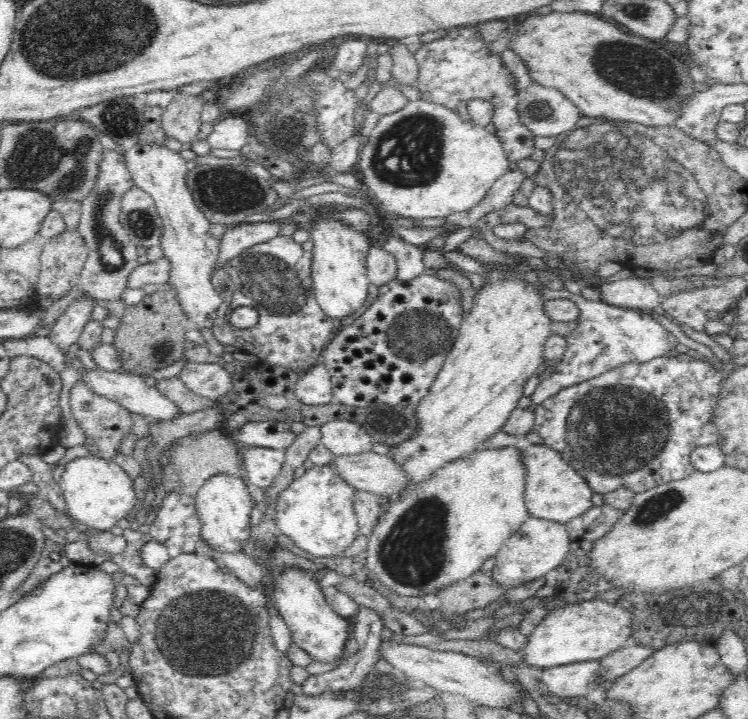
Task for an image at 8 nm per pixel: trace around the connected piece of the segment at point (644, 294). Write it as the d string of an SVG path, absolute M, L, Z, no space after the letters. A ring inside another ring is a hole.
M624 278L613 282L596 283L600 292L600 300L615 307L635 309L642 312L650 312L661 304L661 296L652 287L652 283L634 279Z

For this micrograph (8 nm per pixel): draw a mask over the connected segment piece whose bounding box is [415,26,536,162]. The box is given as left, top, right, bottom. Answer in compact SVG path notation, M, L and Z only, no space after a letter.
M468 26L449 29L441 38L429 44L421 44L418 52L415 54L415 58L418 62L420 72L416 87L420 90L421 99L441 104L462 117L462 121L468 122L471 121L471 117L468 115L468 102L472 100L490 101L494 106L495 112L489 129L499 138L509 162L518 162L518 160L524 160L524 158L532 156L532 153L536 150L536 146L534 145L536 135L521 123L517 108L519 91L516 89L515 79L505 67L501 56L490 52L490 48L486 46L484 40L480 37L478 27Z

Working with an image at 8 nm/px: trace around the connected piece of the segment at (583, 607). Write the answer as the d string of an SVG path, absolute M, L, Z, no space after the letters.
M599 599L568 604L550 610L526 638L523 648L523 664L536 668L563 666L590 660L601 661L608 654L633 642L632 612Z

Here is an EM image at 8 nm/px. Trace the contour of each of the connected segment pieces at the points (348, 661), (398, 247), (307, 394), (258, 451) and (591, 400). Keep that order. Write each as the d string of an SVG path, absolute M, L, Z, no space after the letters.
M359 606L359 612L354 618L354 638L359 643L359 649L352 656L346 655L340 660L340 667L332 669L331 672L325 674L311 675L302 685L299 690L306 696L318 696L324 693L336 691L351 691L356 689L365 680L366 675L372 673L372 669L379 661L380 642L382 642L382 633L385 629L382 618L374 611Z
M389 235L383 249L396 257L398 281L412 280L424 272L423 252L420 247L404 241L398 235Z
M322 361L300 375L295 396L310 407L330 404L334 398L331 376Z
M252 446L242 454L242 459L249 484L266 490L284 466L285 451Z
M673 352L646 361L645 363L629 362L621 364L612 370L603 372L600 376L595 376L593 379L588 379L582 381L580 384L563 388L558 394L554 394L554 396L542 402L542 404L533 406L535 423L532 431L538 432L543 438L544 445L562 455L564 460L586 479L592 492L608 494L608 492L614 492L617 488L622 487L629 488L635 493L644 492L660 484L666 484L673 480L682 480L686 476L690 476L695 471L690 458L692 451L699 446L720 444L720 431L714 427L714 421L712 421L714 420L712 406L716 406L717 396L720 394L720 390L722 390L722 380L724 380L724 376L716 367L710 365L710 363L689 356L687 353Z

